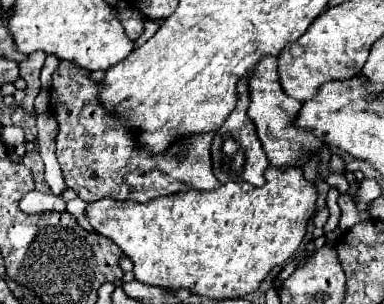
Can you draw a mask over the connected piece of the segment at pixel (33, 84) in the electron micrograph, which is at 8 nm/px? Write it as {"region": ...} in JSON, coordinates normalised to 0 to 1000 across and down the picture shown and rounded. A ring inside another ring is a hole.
{"region":[[[86,174],[65,201],[49,207],[55,253],[70,273],[70,313],[60,326],[60,352],[65,352],[70,372],[86,372],[86,326],[96,319],[96,306],[107,293],[107,280],[102,280],[102,234],[112,220],[112,201],[117,201],[117,174]]]}

